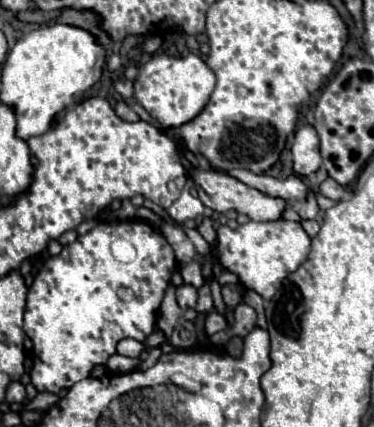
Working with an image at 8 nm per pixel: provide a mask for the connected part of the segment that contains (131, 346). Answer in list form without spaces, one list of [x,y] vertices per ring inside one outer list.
[[[124,338],[124,340],[118,342],[118,348],[116,348],[116,350],[118,350],[118,354],[122,354],[122,356],[138,358],[144,348],[146,348],[144,342],[138,342],[138,340],[134,340],[134,338]]]

